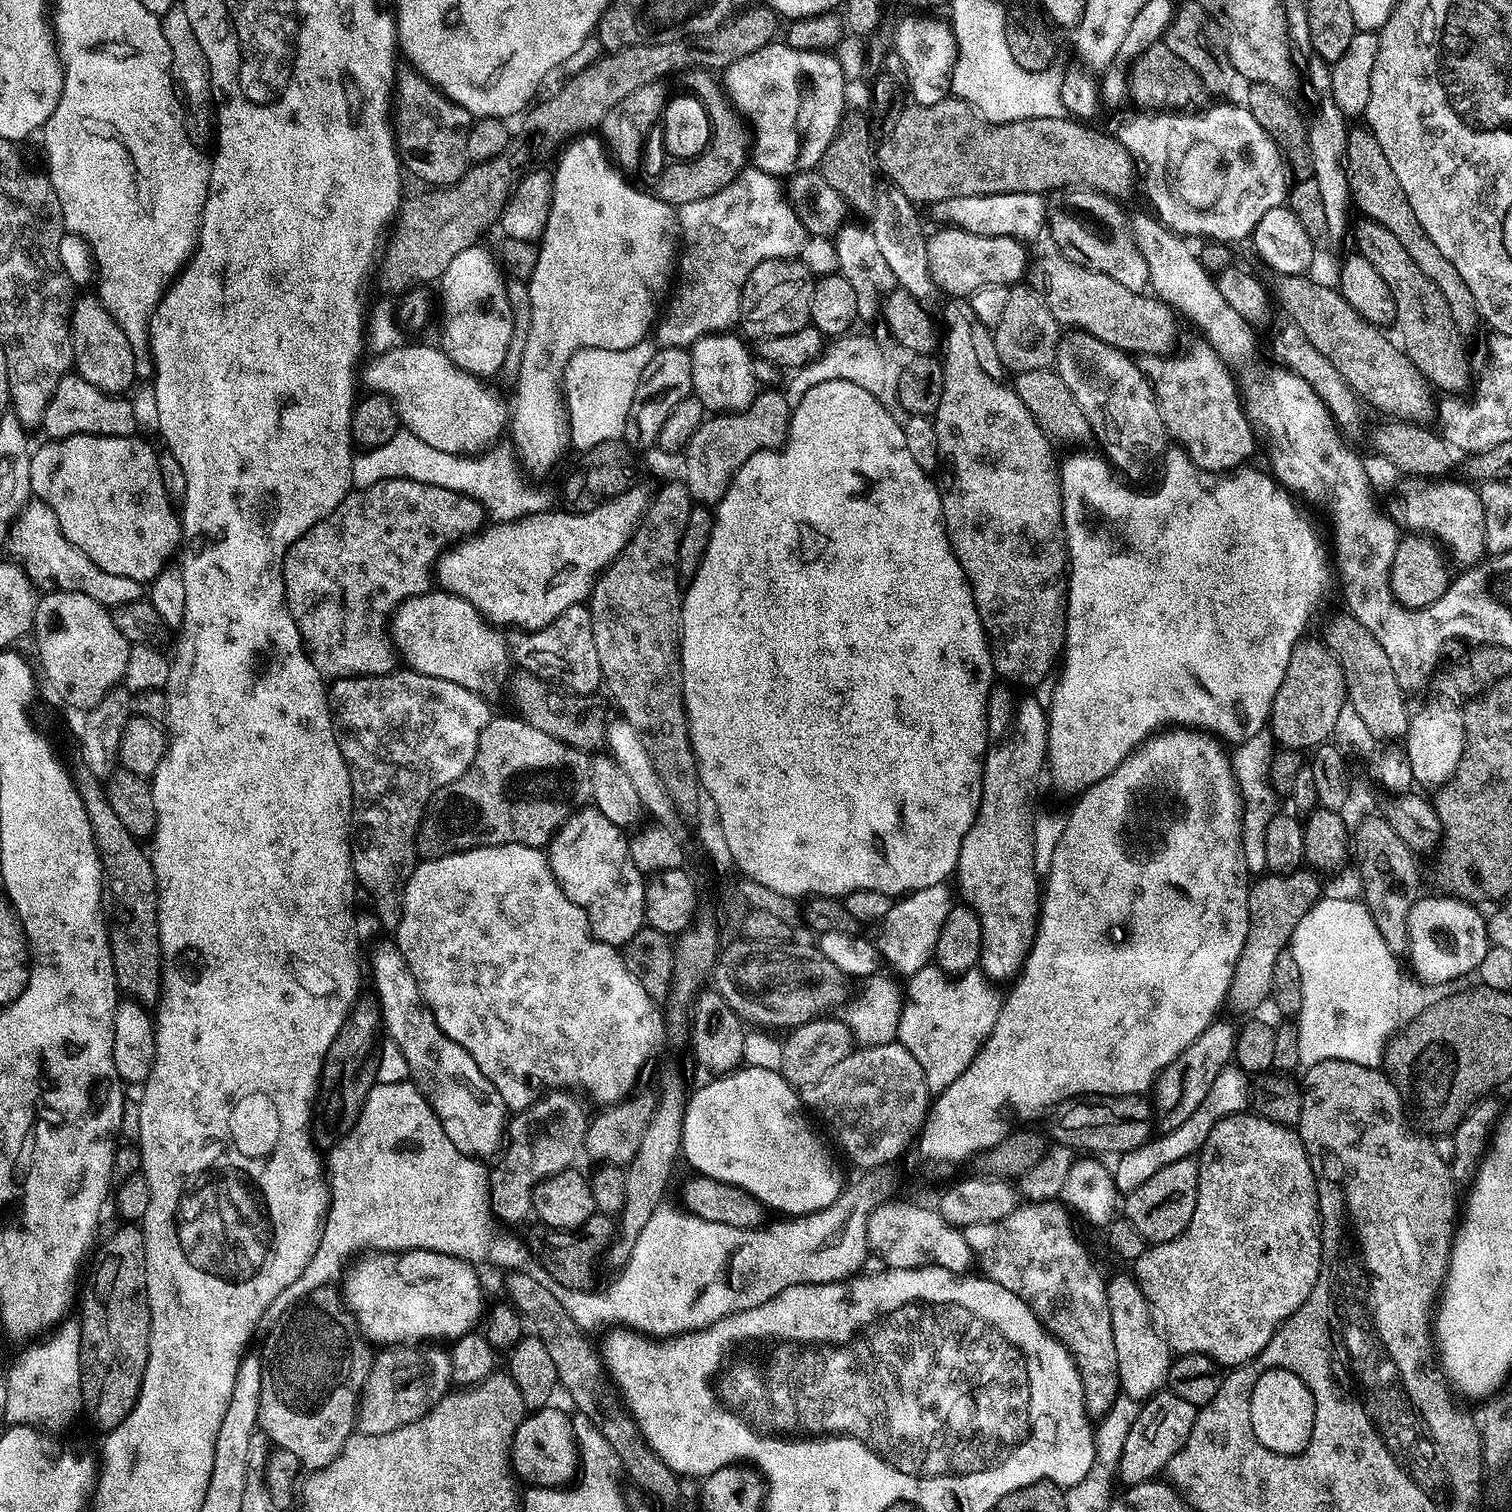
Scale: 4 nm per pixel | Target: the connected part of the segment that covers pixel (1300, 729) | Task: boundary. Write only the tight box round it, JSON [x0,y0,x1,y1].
[1268,641,1347,752]

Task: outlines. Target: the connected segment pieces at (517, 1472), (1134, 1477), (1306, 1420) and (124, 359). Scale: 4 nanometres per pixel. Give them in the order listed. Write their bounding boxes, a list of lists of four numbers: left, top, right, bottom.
[[512,1406,580,1486],[1119,1390,1197,1486],[1250,1369,1316,1456],[68,295,138,394]]

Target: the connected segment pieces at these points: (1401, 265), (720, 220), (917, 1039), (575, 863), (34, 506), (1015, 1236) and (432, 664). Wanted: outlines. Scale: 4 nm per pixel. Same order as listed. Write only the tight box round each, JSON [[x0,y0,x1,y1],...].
[[1350,219,1470,393],[654,166,806,348],[896,962,1002,1094],[546,806,646,950],[10,499,142,610],[963,1203,1120,1414],[390,590,514,698]]

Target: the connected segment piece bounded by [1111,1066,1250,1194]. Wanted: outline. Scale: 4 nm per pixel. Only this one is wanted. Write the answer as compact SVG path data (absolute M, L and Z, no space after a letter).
M1237 1066L1224 1068L1222 1074L1218 1074L1218 1078L1214 1078L1214 1086L1210 1086L1210 1094L1206 1094L1206 1098L1202 1098L1202 1106L1198 1106L1198 1110L1194 1110L1194 1114L1190 1114L1190 1118L1186 1118L1186 1122L1182 1122L1182 1126L1174 1126L1153 1135L1151 1140L1138 1146L1138 1150L1119 1153L1115 1157L1116 1168L1114 1164L1111 1169L1117 1193L1127 1194L1138 1190L1138 1186L1142 1186L1142 1182L1147 1182L1154 1174L1158 1174L1158 1170L1162 1170L1162 1166L1170 1166L1170 1162L1178 1162L1187 1156L1195 1157L1199 1153L1200 1147L1206 1142L1206 1138L1210 1138L1210 1130L1214 1130L1218 1121L1227 1116L1243 1113L1249 1107L1248 1081L1250 1081L1249 1075L1241 1068Z

